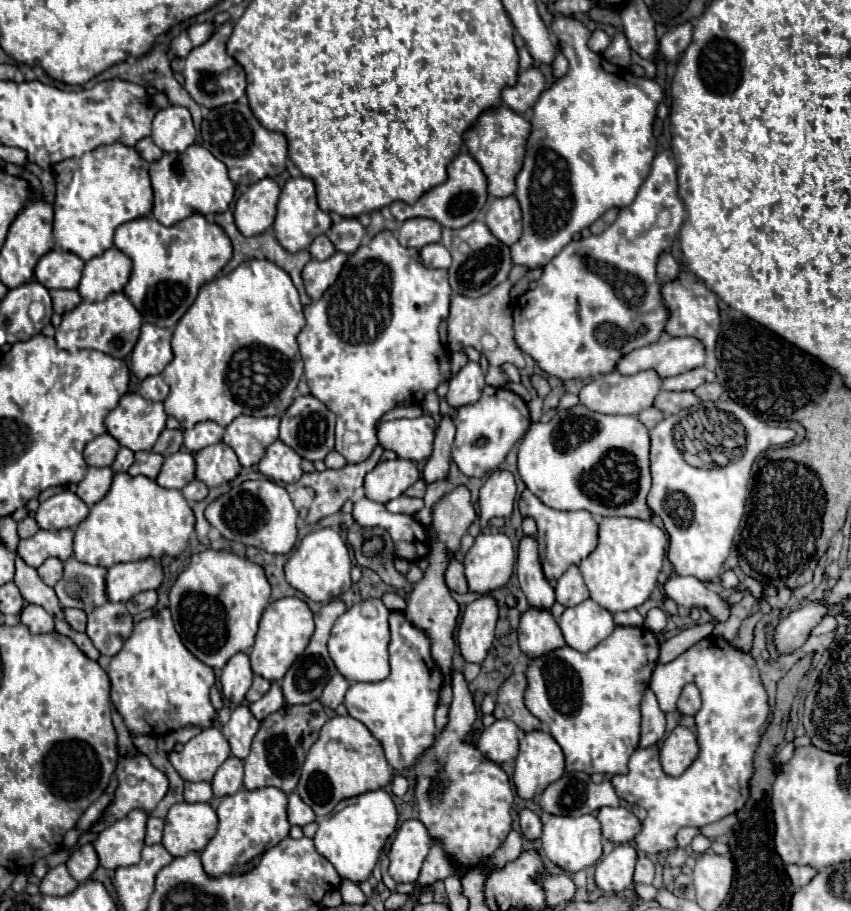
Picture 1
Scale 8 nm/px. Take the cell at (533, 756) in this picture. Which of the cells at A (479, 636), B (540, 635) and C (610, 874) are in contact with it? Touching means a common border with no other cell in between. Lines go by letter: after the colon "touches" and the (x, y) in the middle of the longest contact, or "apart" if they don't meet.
A: apart
B: apart
C: apart

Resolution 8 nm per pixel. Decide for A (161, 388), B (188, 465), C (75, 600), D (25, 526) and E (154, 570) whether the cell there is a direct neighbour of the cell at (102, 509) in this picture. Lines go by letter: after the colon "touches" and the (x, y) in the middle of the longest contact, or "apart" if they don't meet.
A: apart
B: touches (166, 487)
C: touches (90, 563)
D: apart
E: touches (135, 561)

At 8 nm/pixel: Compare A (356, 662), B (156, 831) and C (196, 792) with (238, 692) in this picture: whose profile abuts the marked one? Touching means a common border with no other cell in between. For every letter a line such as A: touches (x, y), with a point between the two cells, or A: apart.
A: apart
B: apart
C: apart

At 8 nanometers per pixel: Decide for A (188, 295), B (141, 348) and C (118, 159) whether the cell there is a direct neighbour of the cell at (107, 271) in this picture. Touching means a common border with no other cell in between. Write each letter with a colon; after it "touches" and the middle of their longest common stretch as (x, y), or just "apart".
A: touches (130, 261)
B: apart
C: touches (100, 254)

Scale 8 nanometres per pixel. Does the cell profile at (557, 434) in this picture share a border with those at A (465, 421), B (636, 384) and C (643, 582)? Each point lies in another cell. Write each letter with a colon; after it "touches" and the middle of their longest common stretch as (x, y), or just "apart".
A: touches (523, 435)
B: touches (605, 413)
C: touches (624, 515)

